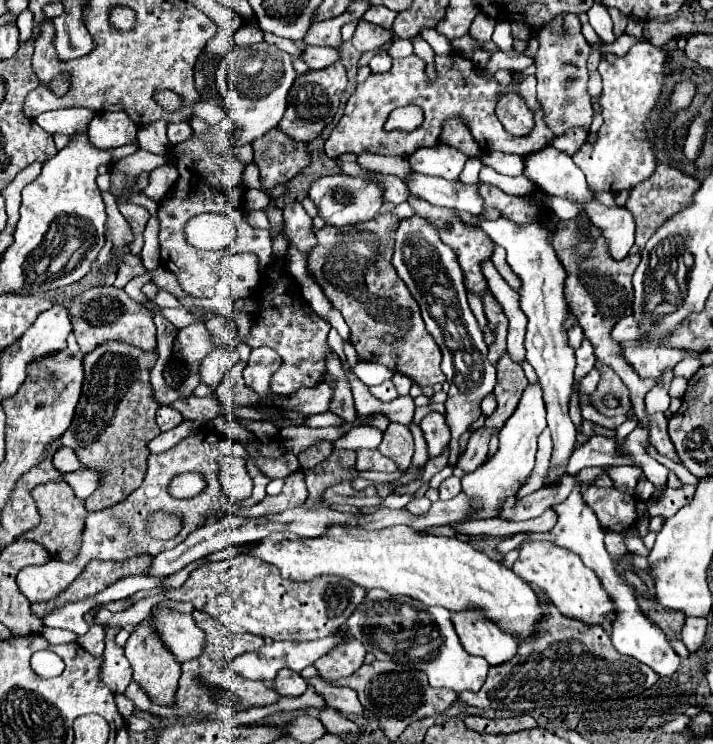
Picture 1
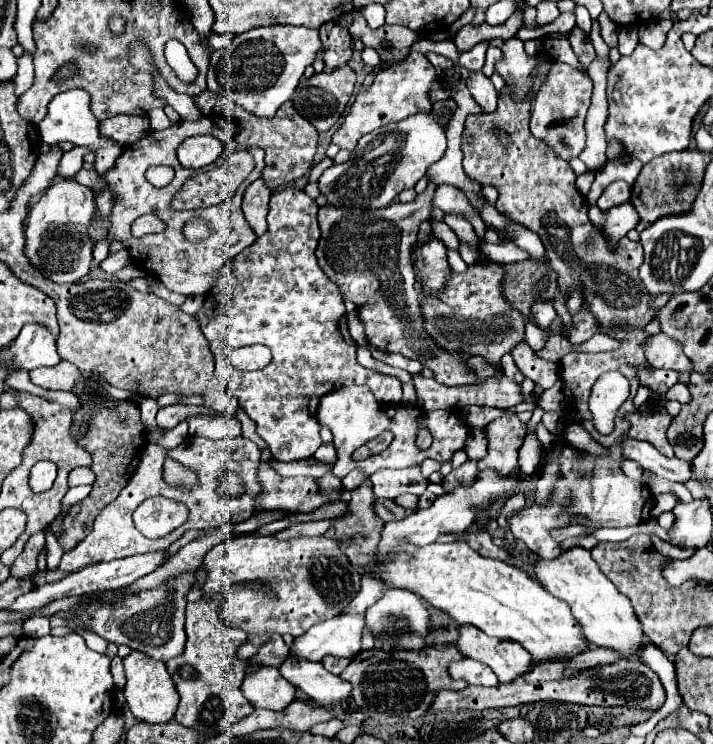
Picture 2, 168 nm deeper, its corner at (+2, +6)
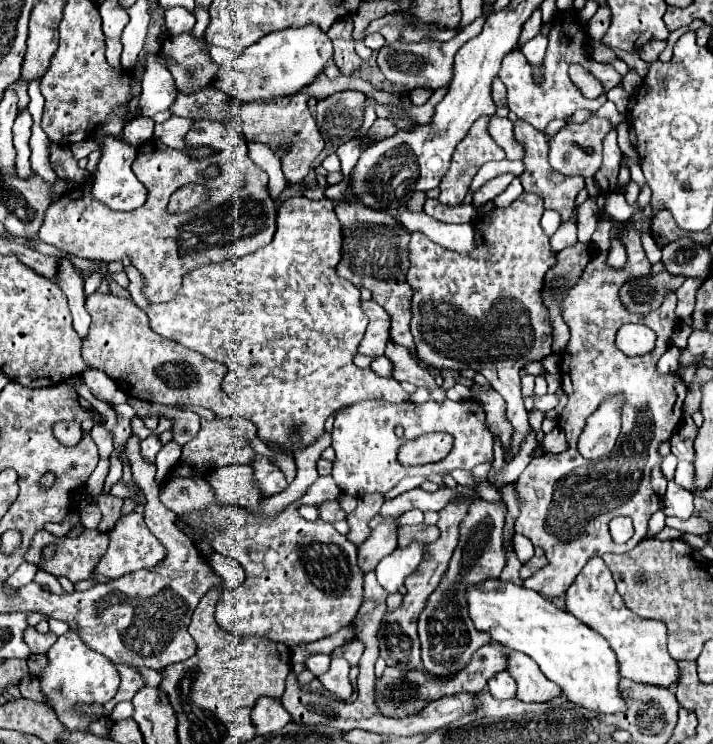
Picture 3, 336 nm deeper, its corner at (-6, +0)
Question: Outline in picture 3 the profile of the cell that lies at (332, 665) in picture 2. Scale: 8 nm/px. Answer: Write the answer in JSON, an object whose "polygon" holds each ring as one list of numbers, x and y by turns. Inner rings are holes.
{"polygon":[[333,658,329,670,321,674,319,682,341,700,349,700,353,694,353,688,349,682,349,662,345,662,345,658]]}

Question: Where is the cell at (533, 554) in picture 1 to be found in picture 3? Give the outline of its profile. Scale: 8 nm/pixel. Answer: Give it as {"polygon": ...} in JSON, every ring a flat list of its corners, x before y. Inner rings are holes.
{"polygon":[[599,556,591,558,585,564,585,568,575,578,565,596,567,610,583,624,599,632,605,640,609,640,609,646,617,654,623,678,629,678,637,684,653,684,661,688,671,688,673,684,679,682,677,662,667,652,667,626,657,620,639,618,621,602,611,572,607,570,605,562]]}

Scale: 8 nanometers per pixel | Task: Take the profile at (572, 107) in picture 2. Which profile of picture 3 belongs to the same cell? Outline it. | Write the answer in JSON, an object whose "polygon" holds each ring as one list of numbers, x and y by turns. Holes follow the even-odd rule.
{"polygon":[[591,116,585,124,573,124,567,120,565,128,559,130,551,140,549,140,549,164,565,174,565,176,595,176,595,172,601,168,603,162,603,138,605,134,613,128,613,124,605,118]]}

